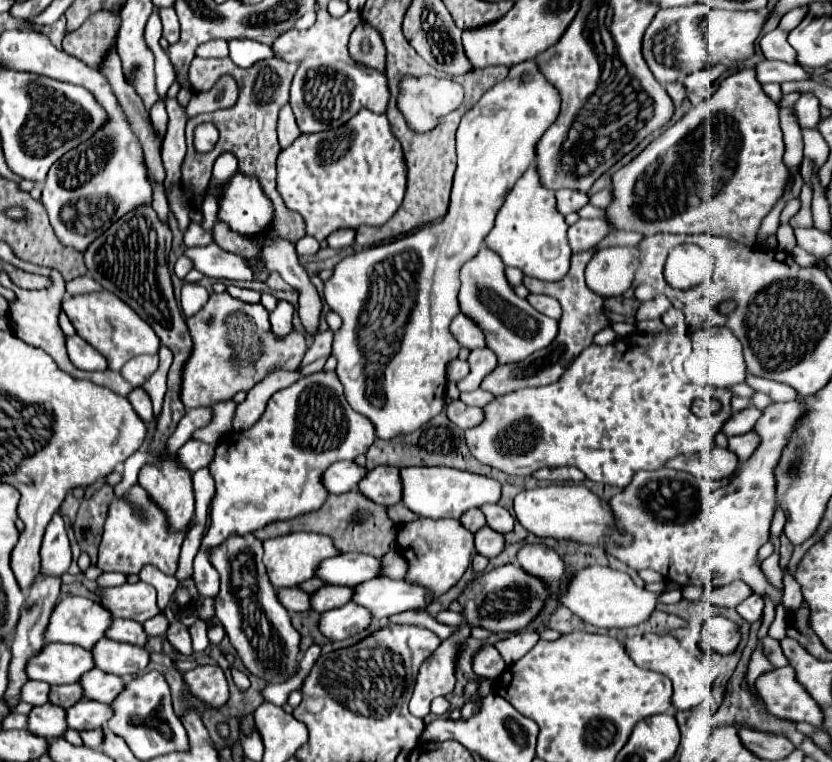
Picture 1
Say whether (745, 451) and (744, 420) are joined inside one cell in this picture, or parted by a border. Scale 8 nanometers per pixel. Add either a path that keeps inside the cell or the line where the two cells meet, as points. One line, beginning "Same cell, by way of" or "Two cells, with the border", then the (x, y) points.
Two cells, with the border (728, 438), (737, 435), (744, 435), (745, 433), (750, 433), (752, 430), (754, 430)

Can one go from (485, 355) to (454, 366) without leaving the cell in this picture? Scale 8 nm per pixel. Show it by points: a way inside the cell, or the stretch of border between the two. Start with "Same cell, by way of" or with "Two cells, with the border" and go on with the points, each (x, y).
Two cells, with the border (457, 382), (462, 381), (469, 374), (469, 364), (467, 363), (467, 360)

